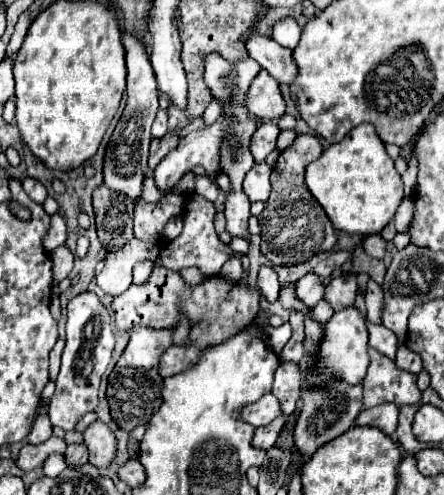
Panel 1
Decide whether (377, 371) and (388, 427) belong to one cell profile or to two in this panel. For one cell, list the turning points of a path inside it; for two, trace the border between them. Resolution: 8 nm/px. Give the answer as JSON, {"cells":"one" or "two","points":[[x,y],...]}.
{"cells":"two","points":[[362,410],[370,409],[371,407],[382,405],[386,402],[394,403],[395,405],[398,405],[400,408]]}

